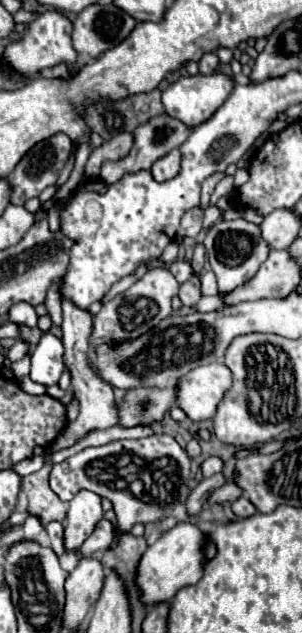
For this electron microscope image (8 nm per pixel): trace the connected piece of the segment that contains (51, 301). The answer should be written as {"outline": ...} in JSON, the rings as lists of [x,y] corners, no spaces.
{"outline":[[[53,280],[53,284],[47,290],[47,298],[45,298],[45,306],[53,318],[53,324],[59,326],[61,324],[61,296],[57,294],[57,280]]]}

